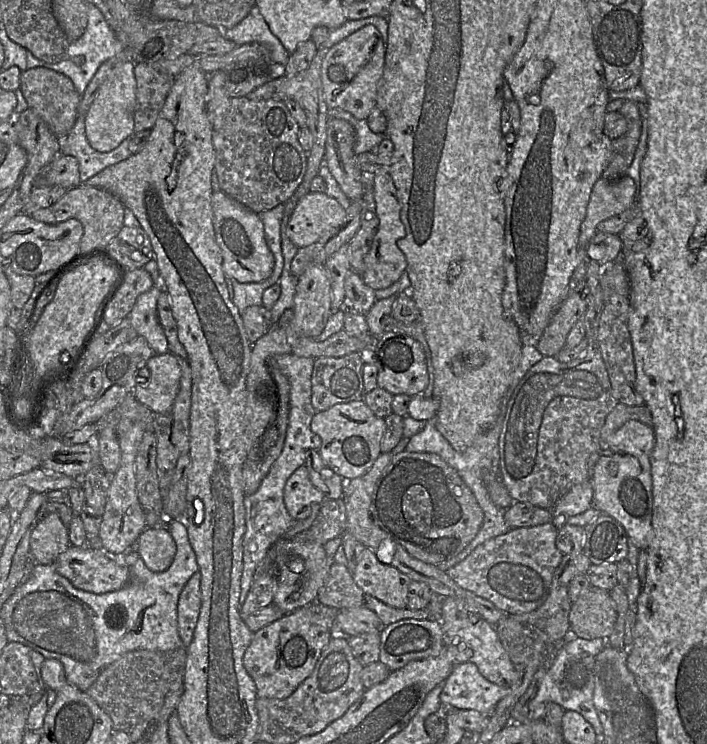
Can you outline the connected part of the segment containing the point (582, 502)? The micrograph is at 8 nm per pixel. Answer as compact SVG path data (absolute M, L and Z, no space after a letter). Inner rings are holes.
M590 480L573 486L563 495L551 510L554 523L562 516L575 516L593 506L593 488Z

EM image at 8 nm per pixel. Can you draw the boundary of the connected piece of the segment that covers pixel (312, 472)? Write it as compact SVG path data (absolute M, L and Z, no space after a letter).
M318 450L306 452L304 466L324 498L337 499L342 496L341 477L324 464Z

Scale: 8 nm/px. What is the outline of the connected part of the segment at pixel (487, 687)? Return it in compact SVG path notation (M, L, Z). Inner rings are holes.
M464 662L454 665L443 683L439 698L446 710L476 710L490 715L498 701L510 693L510 686L488 681L474 663Z

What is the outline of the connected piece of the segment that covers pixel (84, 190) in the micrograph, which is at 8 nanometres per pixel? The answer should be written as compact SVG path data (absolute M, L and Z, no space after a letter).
M81 183L67 192L54 204L35 210L31 216L34 220L46 224L58 224L70 218L79 220L83 225L83 236L80 241L79 254L88 254L95 250L105 249L119 234L124 226L125 206L121 200L108 190Z

